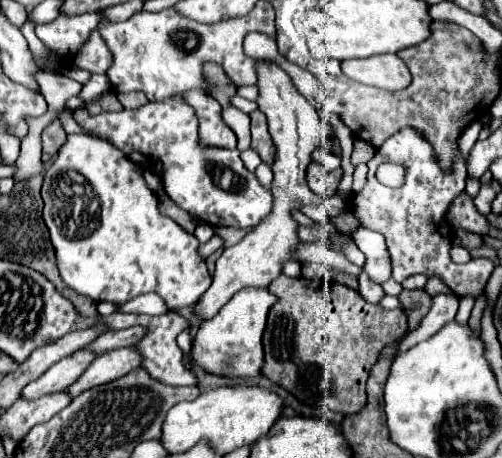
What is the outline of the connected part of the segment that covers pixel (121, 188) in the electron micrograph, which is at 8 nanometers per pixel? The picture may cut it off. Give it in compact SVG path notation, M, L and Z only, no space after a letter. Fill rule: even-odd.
M70 134L66 144L60 148L58 152L58 158L54 160L52 168L44 174L44 186L42 186L42 198L44 198L44 222L50 230L50 240L52 240L52 246L54 246L54 252L56 252L56 266L60 270L60 276L62 280L72 288L76 290L78 294L82 296L88 296L92 298L94 302L114 302L114 304L124 304L128 300L132 300L134 296L140 296L140 294L146 294L146 292L156 292L160 294L166 302L168 302L168 308L170 310L176 310L176 308L184 308L184 306L190 306L194 304L196 300L200 300L200 296L208 290L208 284L212 284L212 278L206 270L206 264L204 260L200 260L198 256L198 240L194 238L194 234L188 234L184 232L172 218L160 214L158 210L158 200L154 196L154 192L146 186L142 174L136 170L136 166L124 156L122 150L118 150L114 144L110 142L104 142L100 138L92 138L92 136L86 136L86 134Z

